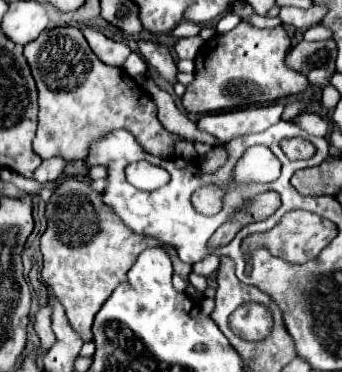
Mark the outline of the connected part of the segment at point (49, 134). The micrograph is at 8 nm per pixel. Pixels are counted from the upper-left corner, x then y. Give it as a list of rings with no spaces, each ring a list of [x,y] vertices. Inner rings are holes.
[[[66,26],[44,30],[36,40],[24,46],[22,54],[38,88],[38,132],[32,148],[40,158],[60,156],[66,162],[82,160],[86,158],[86,148],[92,140],[116,128],[132,132],[138,144],[158,158],[170,158],[175,145],[185,140],[160,124],[150,94],[122,68],[104,64],[90,50],[78,28]]]

